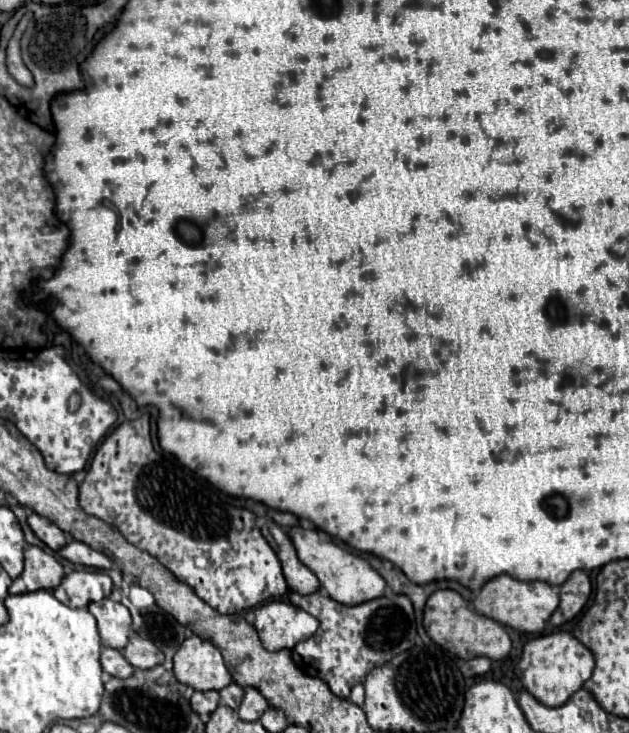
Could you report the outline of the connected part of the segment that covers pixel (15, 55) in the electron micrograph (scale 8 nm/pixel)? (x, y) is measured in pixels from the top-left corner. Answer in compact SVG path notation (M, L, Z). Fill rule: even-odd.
M7 45L7 71L21 83L21 85L33 85L33 77L29 69L25 69L25 63L21 61L21 51L19 45Z

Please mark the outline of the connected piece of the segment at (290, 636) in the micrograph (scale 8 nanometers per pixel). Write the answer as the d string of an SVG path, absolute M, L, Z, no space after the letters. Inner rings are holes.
M285 601L263 603L254 610L254 615L253 626L267 651L293 649L319 629L319 621L313 615Z

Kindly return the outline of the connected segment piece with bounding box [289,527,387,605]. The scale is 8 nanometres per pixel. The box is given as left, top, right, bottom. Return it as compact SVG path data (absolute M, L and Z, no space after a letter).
M293 527L289 531L291 541L297 549L297 557L301 563L305 563L321 581L321 587L333 597L335 601L341 601L343 605L359 605L361 601L371 601L373 597L385 595L385 579L365 561L363 557L349 553L347 549L339 547L333 541L321 541L315 529L303 529L303 527Z

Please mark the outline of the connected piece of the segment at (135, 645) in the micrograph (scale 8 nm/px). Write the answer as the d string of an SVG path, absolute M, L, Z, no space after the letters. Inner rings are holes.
M131 637L129 645L123 649L123 655L135 669L153 669L165 661L161 649L153 641L141 637Z

